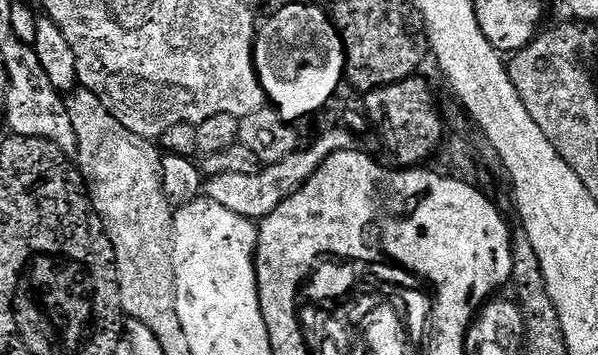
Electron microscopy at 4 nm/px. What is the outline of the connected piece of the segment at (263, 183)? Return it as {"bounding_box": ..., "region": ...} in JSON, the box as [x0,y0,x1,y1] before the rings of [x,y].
{"bounding_box":[202,126,353,222],"region":[[[332,126],[329,129],[329,132],[322,133],[309,148],[307,146],[297,148],[294,154],[282,158],[282,162],[267,165],[258,174],[218,174],[207,177],[202,188],[203,195],[207,199],[219,202],[221,206],[226,206],[226,210],[231,210],[242,218],[253,222],[263,220],[265,216],[278,210],[278,206],[282,206],[282,202],[286,202],[290,194],[299,190],[315,174],[318,166],[322,166],[322,162],[330,158],[330,154],[353,147],[353,133],[339,126]]]}

